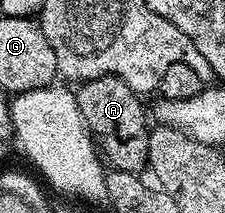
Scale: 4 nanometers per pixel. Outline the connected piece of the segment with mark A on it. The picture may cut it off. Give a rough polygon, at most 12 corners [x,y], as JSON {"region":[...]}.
{"region":[[117,76],[84,81],[77,105],[89,131],[132,172],[146,167],[142,97]]}

